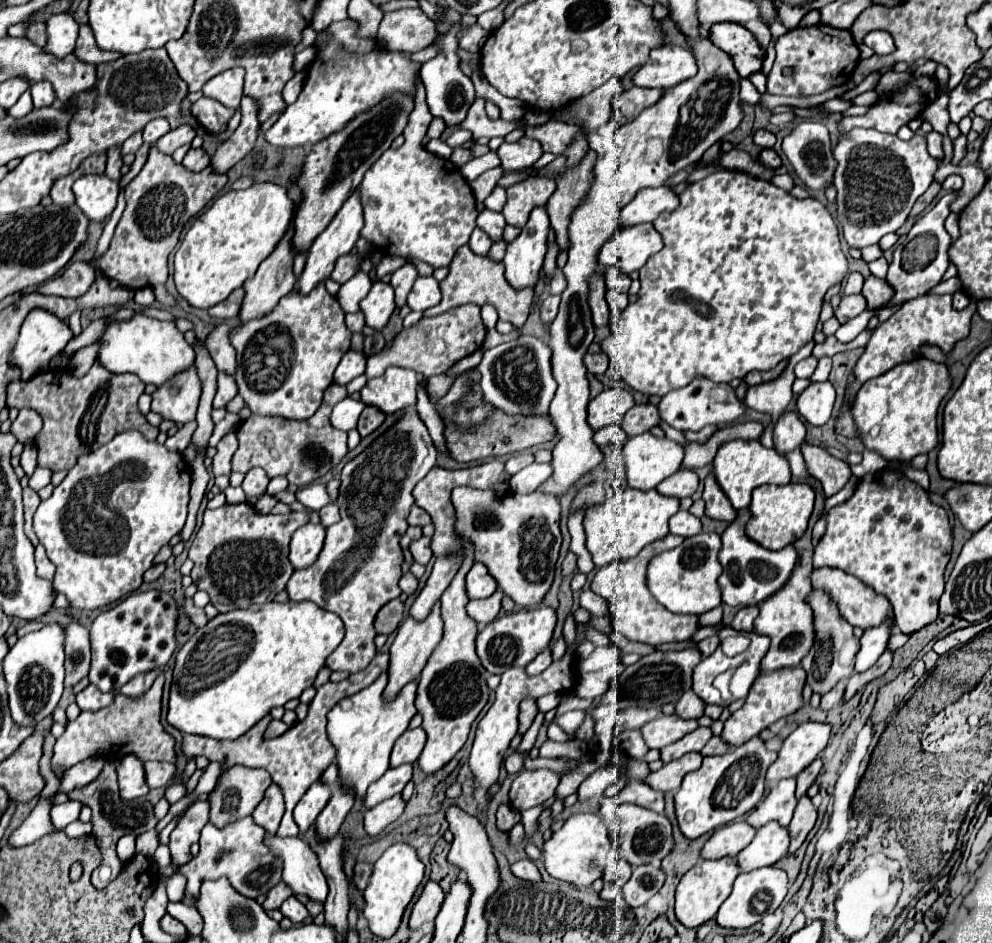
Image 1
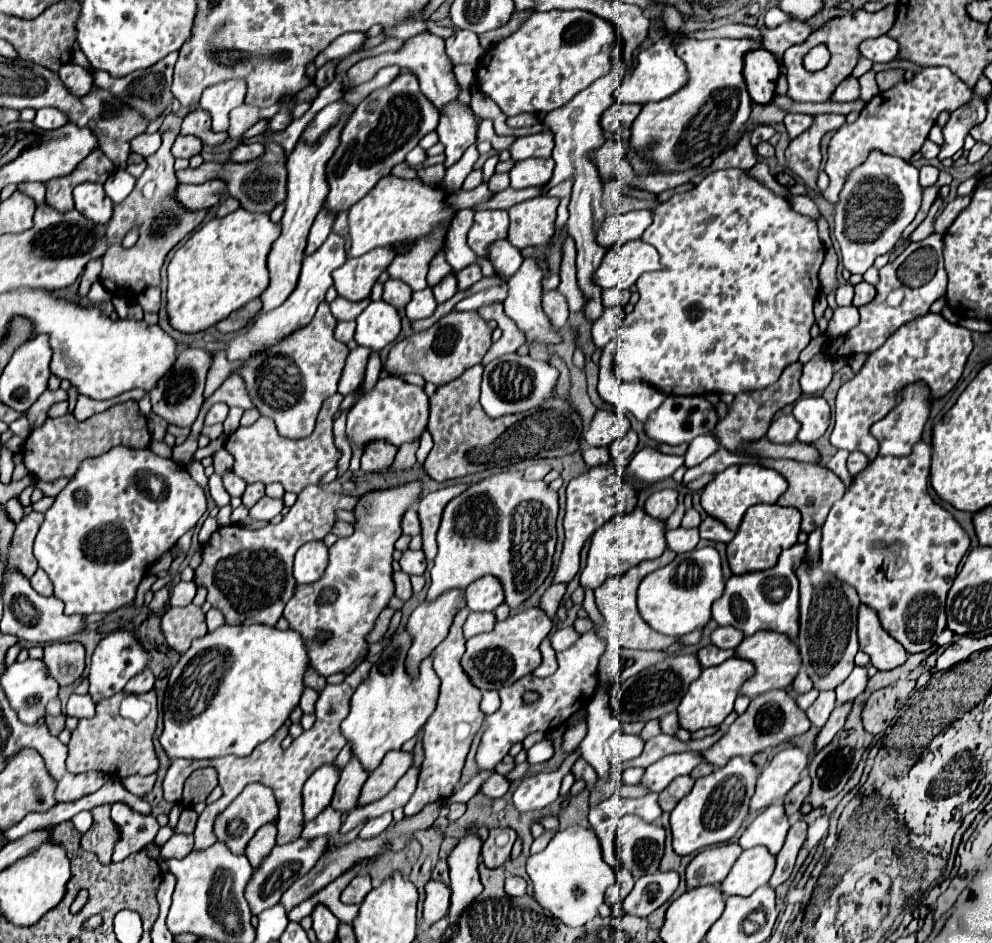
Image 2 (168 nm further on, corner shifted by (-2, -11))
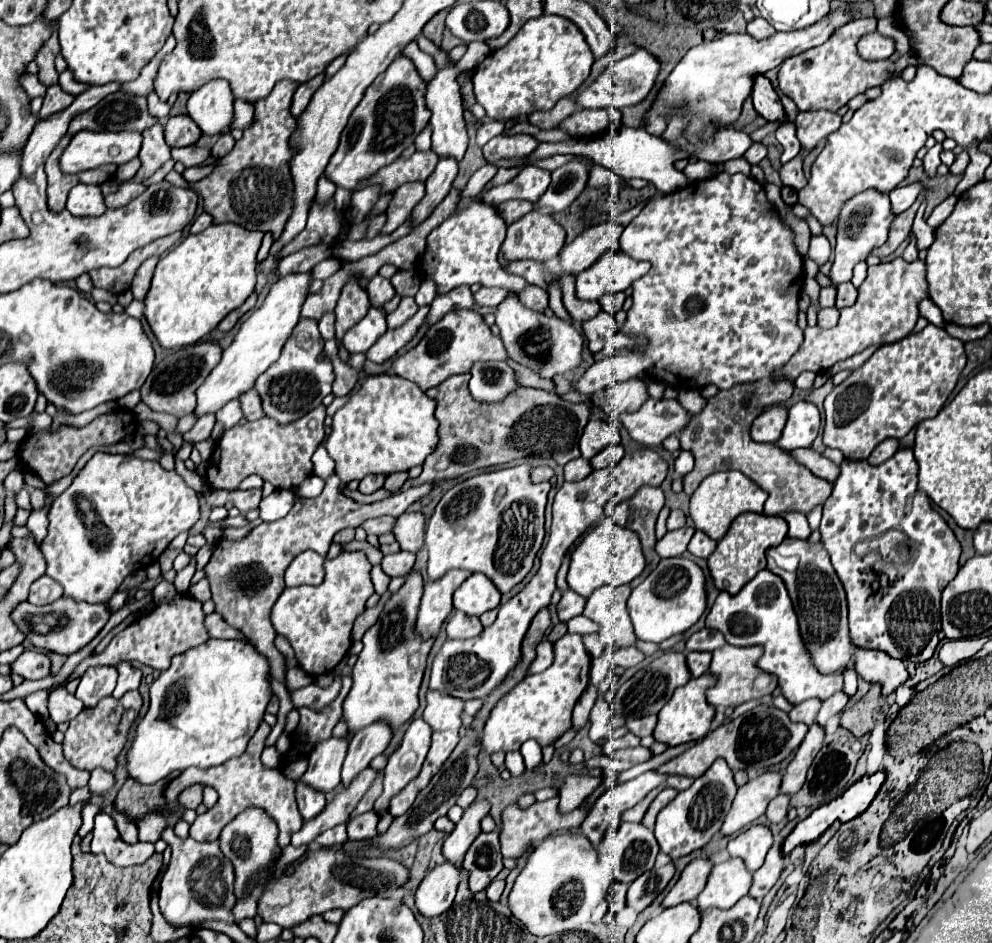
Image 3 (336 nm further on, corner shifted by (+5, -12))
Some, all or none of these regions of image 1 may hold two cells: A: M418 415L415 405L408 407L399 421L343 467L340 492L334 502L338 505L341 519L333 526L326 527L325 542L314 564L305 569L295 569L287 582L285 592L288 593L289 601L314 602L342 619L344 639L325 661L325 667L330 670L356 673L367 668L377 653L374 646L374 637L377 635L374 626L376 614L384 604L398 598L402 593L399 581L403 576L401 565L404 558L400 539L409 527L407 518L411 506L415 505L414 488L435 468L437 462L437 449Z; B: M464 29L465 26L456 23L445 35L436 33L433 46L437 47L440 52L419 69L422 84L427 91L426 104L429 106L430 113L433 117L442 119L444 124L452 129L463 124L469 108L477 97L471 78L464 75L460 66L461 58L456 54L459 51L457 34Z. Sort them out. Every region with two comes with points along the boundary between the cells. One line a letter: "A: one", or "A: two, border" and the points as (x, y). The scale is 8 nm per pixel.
A: one
B: one

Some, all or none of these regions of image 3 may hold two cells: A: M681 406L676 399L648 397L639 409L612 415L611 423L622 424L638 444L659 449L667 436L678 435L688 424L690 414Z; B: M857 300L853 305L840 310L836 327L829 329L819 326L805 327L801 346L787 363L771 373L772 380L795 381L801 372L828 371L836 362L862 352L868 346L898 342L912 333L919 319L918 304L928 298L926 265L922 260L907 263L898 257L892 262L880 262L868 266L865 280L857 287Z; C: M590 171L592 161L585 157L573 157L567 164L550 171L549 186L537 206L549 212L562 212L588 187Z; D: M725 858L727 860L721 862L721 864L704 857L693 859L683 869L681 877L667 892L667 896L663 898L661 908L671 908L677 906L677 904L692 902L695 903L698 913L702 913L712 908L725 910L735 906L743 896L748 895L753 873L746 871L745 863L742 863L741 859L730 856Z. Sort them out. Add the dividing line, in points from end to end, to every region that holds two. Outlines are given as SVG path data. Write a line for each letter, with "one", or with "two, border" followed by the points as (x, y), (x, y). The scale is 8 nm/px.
A: one
B: one
C: one
D: two, border (714, 862), (709, 869), (704, 886), (696, 895), (693, 900), (694, 902)

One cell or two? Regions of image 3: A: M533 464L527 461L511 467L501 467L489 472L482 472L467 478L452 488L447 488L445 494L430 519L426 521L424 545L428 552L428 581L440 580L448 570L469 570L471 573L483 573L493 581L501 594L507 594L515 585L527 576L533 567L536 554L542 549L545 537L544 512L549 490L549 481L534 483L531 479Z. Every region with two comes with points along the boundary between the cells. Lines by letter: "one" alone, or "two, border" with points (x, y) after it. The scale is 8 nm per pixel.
A: one

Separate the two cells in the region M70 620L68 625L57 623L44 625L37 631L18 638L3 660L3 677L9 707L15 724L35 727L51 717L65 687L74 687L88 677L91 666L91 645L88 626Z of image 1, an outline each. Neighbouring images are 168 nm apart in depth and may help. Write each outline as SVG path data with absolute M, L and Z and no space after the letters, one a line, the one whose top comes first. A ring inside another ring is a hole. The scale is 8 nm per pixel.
M70 620L64 627L65 640L65 687L74 687L82 678L88 677L91 666L91 645L88 626L82 622Z
M47 624L37 631L30 632L18 638L10 647L3 660L3 677L9 707L15 724L23 727L35 727L47 717L51 717L65 689L65 640L64 627L57 624Z

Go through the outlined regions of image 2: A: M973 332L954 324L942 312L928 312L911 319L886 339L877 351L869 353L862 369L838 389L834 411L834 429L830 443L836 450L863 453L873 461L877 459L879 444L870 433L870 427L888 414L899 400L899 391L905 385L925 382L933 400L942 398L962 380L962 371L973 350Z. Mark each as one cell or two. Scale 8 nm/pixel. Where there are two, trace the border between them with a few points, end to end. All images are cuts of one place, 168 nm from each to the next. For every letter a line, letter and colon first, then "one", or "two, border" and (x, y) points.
A: one

